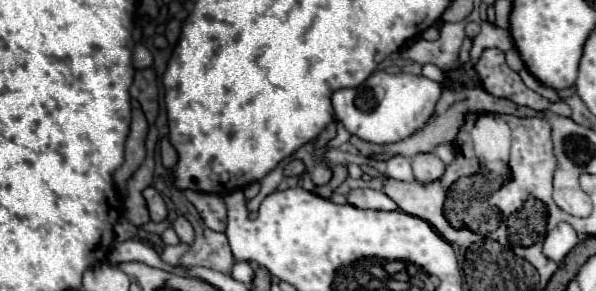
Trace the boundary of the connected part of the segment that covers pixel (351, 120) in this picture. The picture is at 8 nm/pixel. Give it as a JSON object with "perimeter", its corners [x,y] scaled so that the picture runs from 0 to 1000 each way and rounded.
{"perimeter":[[[629,244],[599,306],[569,306],[555,326],[562,402],[579,430],[589,464],[616,491],[653,498],[683,478],[706,450],[713,423],[730,395],[730,354],[737,347],[737,285],[690,251],[646,251]]]}

